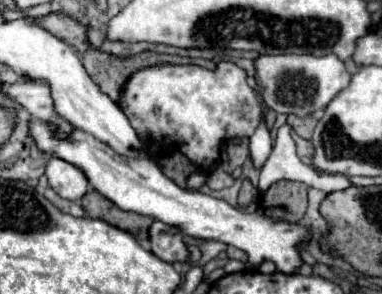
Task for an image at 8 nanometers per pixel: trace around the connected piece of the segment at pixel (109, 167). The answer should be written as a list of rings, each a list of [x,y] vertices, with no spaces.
[[[35,121],[31,123],[31,137],[35,139],[41,151],[53,153],[83,169],[89,183],[101,195],[113,201],[119,209],[149,215],[153,219],[165,221],[167,225],[177,225],[183,233],[193,237],[201,237],[207,241],[213,239],[213,241],[233,245],[247,255],[247,263],[245,263],[247,271],[255,271],[263,261],[273,261],[277,271],[281,273],[295,273],[303,265],[299,245],[311,241],[313,235],[309,227],[289,223],[289,221],[277,221],[265,217],[263,213],[243,213],[237,207],[231,207],[223,199],[215,199],[201,191],[181,189],[171,179],[167,179],[153,161],[119,155],[109,145],[97,141],[93,135],[85,131],[75,131],[71,139],[65,141],[55,139],[53,131],[55,129],[51,123],[35,123]]]

